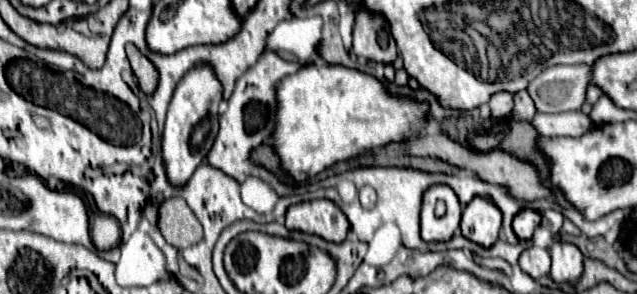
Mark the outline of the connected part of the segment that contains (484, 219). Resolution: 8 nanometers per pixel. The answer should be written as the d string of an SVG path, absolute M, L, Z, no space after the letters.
M475 196L463 210L461 230L471 242L491 246L499 238L501 220L501 210L491 200L485 200L485 196Z

